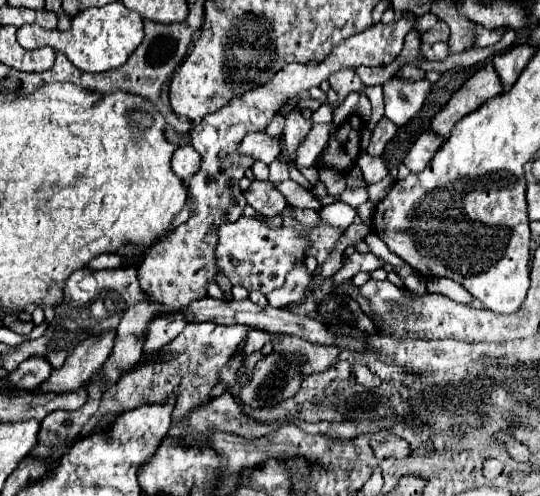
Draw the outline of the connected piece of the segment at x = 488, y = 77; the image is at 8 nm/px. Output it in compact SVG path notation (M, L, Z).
M488 62L458 92L454 92L454 96L448 100L448 104L432 120L432 130L436 134L440 134L442 138L448 138L454 124L460 118L478 110L486 100L490 100L492 96L498 96L500 92L502 92L500 78L498 78L494 66L490 66L490 62Z

